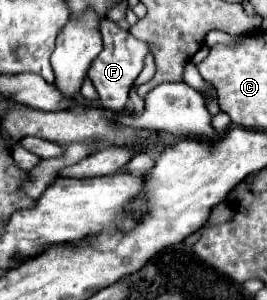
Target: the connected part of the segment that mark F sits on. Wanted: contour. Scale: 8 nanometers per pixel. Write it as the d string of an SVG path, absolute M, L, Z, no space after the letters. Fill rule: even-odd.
M102 20L100 26L102 38L104 38L104 50L102 54L90 64L88 78L92 80L96 92L98 92L98 108L108 110L108 112L122 112L126 102L128 102L128 90L138 78L142 66L144 66L144 56L148 54L148 44L142 40L136 40L128 30L120 28L116 22Z

